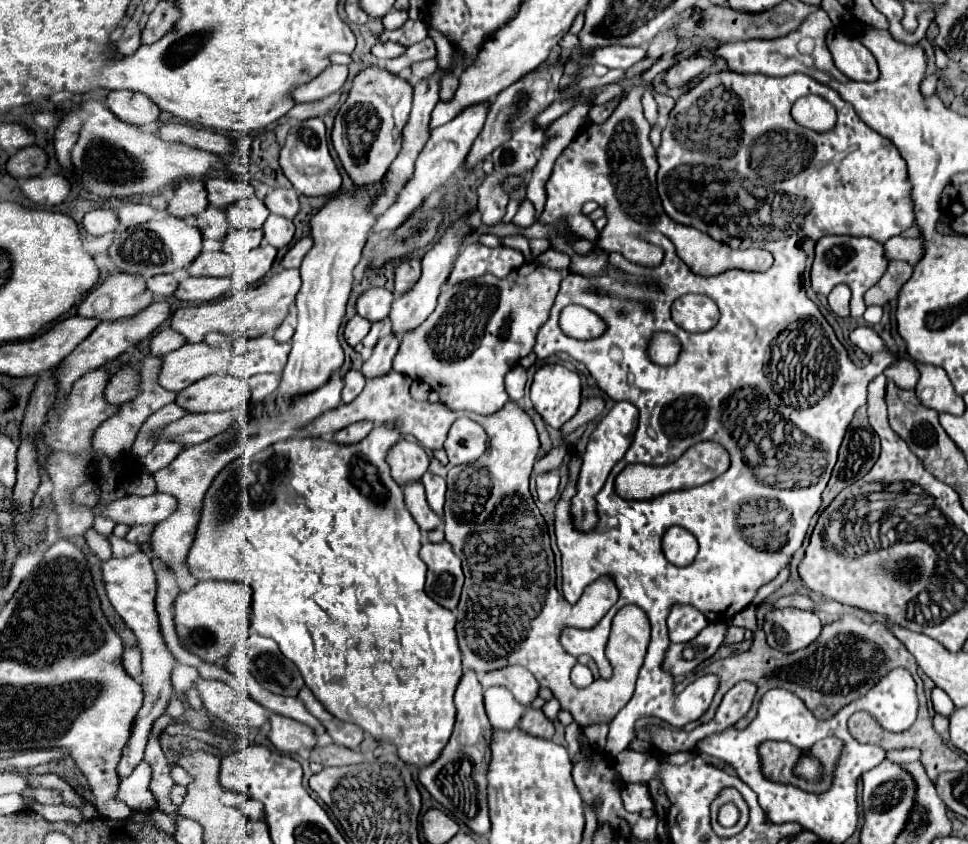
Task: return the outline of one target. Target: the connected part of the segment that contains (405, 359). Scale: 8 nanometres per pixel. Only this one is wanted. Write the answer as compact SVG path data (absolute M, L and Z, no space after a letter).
M527 262L507 278L485 274L475 280L463 280L443 288L433 314L429 314L421 326L405 332L393 360L393 370L429 384L431 390L439 394L439 402L449 410L469 410L477 414L497 412L509 400L503 386L503 376L533 350L535 336L547 322L559 284L567 274L567 270L551 270L543 264Z

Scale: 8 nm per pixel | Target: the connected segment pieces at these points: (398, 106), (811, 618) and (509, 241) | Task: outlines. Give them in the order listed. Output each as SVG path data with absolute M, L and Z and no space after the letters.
M367 66L353 78L349 96L335 116L331 140L345 172L355 184L379 182L387 174L399 154L401 130L411 112L411 100L413 86L409 80L383 66Z
M781 608L765 614L763 630L767 644L781 652L797 652L817 640L823 624L813 612L797 608Z
M505 236L505 238L501 238L501 244L503 246L513 246L517 250L523 250L525 258L529 258L529 242L523 236Z

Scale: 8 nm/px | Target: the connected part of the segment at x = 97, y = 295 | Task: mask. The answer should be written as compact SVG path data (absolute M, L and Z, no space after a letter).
M113 272L109 274L101 286L93 288L89 296L79 306L79 316L83 318L99 318L99 320L117 320L135 316L139 310L147 308L153 302L149 292L149 300L145 298L145 278L141 274Z

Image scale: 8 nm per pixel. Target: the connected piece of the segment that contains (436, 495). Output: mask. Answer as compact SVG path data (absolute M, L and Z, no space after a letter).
M425 472L421 478L423 486L425 486L425 496L427 496L427 504L429 508L437 514L443 516L443 502L445 502L445 478Z

